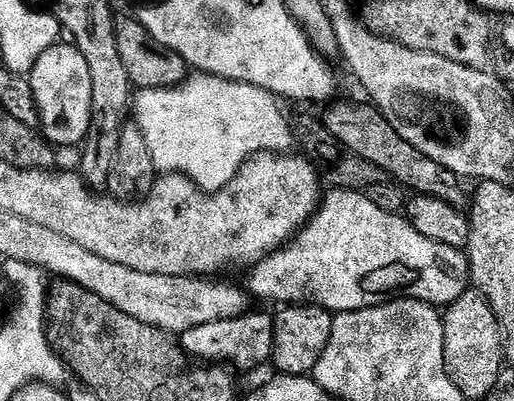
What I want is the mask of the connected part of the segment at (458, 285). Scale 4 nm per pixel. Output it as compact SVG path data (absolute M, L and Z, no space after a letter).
M351 189L355 190L333 190L330 194L328 191L316 214L297 233L296 238L252 267L248 293L254 299L283 302L279 304L306 302L328 312L363 310L374 305L375 300L397 295L416 298L418 302L427 302L434 308L445 308L456 303L461 289L467 286L467 260L462 251L456 246L423 236L409 224L408 217L401 215L400 218L376 206L367 195L360 194L359 189Z

